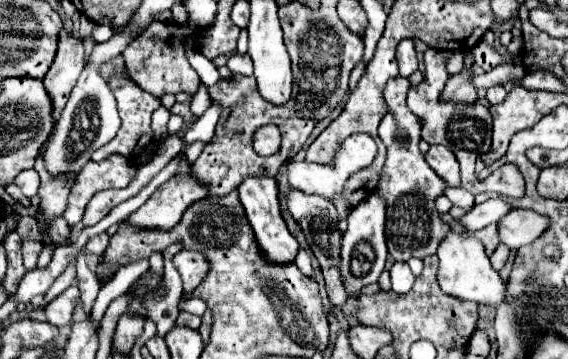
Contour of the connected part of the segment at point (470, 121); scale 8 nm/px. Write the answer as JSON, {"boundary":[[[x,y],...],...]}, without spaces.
{"boundary":[[[429,48],[423,54],[425,60],[425,80],[417,86],[409,90],[407,96],[407,106],[413,114],[417,114],[425,126],[423,126],[423,134],[421,138],[429,144],[443,144],[447,148],[451,148],[451,152],[457,156],[459,164],[461,164],[461,186],[463,182],[473,182],[475,178],[475,158],[483,156],[489,148],[491,148],[491,116],[487,112],[487,106],[481,104],[461,104],[461,106],[453,106],[451,102],[441,104],[439,102],[439,94],[449,78],[447,70],[445,70],[445,54],[441,50]]]}

